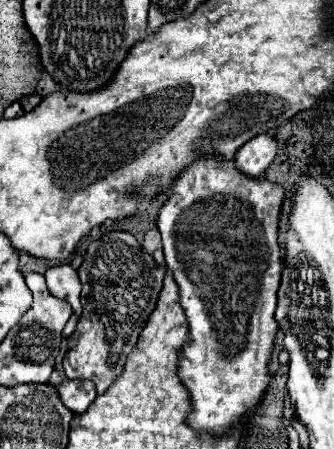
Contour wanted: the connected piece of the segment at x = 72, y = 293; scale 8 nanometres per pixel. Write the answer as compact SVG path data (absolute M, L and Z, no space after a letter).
M58 264L48 268L44 278L48 284L48 292L60 300L66 300L72 306L74 314L80 316L82 314L82 304L80 304L82 284L78 280L78 272L70 264Z

